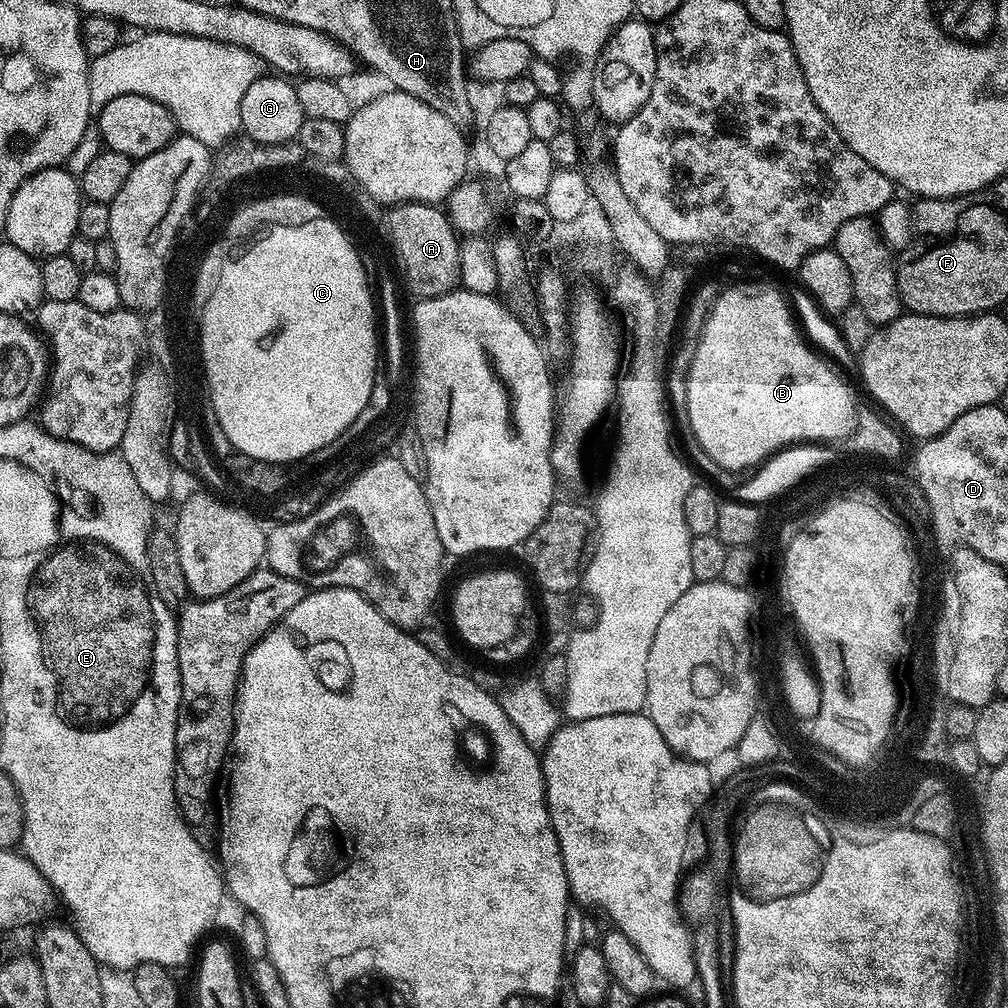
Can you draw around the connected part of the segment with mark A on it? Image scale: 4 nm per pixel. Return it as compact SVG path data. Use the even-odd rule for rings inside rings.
M405 202L389 207L386 217L390 234L400 244L398 268L404 271L413 297L441 296L453 291L460 279L460 240L447 211L435 204Z

